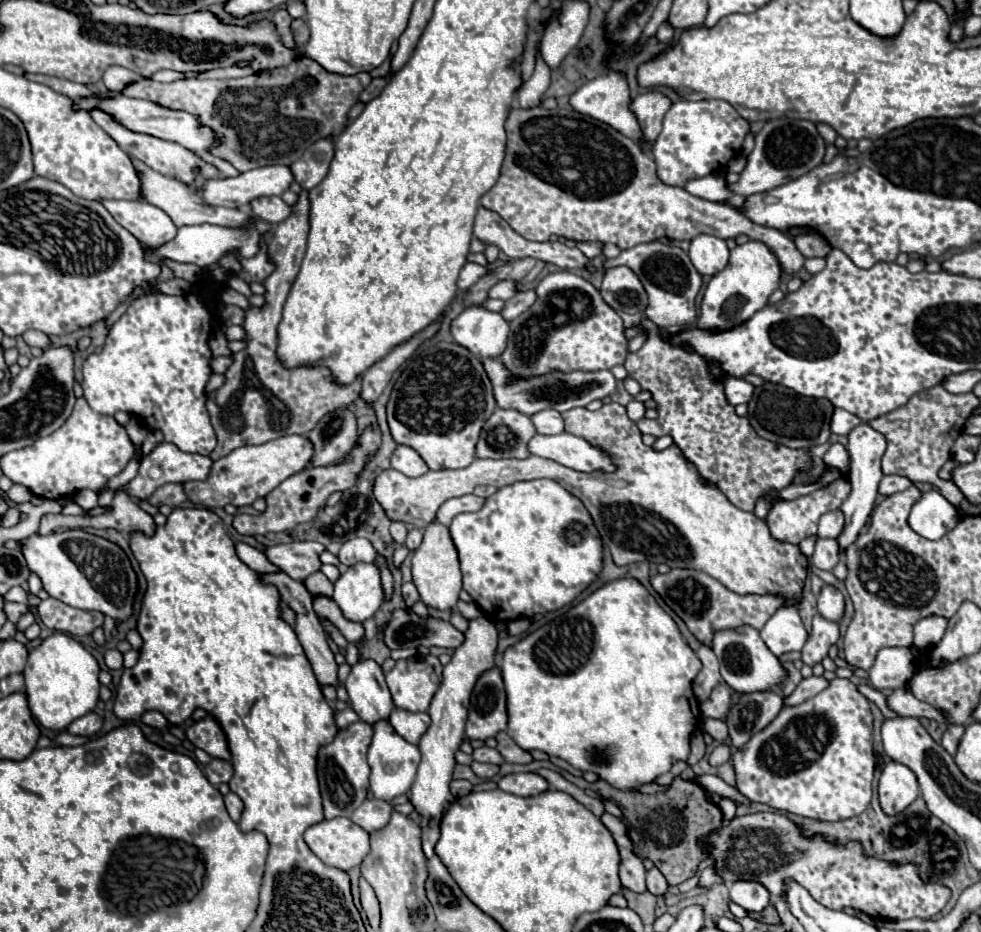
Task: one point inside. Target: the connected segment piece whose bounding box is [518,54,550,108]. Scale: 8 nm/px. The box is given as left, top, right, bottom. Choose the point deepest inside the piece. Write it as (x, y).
(530, 94)

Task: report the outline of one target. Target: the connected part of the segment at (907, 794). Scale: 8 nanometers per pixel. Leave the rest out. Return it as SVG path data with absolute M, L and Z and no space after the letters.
M888 760L882 766L878 784L880 804L886 814L898 814L900 810L908 808L920 794L916 774L896 760Z

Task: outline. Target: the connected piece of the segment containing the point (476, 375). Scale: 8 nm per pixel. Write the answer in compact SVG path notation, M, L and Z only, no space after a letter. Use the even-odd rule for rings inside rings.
M456 342L422 348L394 382L386 404L394 442L414 448L430 470L468 466L474 460L480 430L494 410L494 390L482 360Z

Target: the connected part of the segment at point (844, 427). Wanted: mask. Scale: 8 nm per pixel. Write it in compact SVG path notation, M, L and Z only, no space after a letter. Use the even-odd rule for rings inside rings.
M836 408L834 410L834 416L832 416L832 432L834 434L848 434L854 426L858 426L862 420L858 418L858 416L854 416L854 414L850 414L850 412L846 412L846 410L840 410L840 408Z

